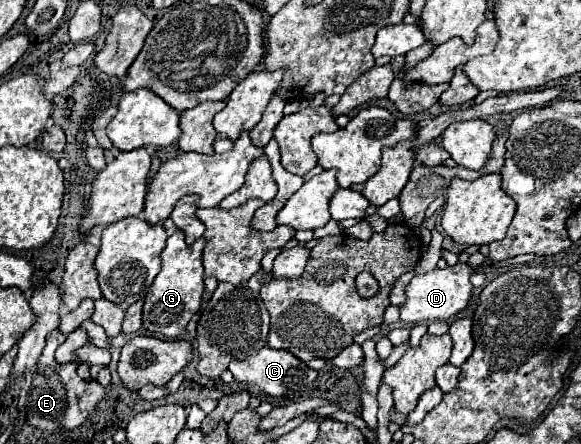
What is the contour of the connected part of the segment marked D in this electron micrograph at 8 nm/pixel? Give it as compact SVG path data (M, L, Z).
M455 264L453 268L433 268L425 274L413 276L413 280L405 286L405 304L401 306L401 320L409 322L409 324L417 324L417 322L433 322L433 320L449 320L451 316L455 316L457 312L461 312L469 298L471 298L471 282L469 276L475 270L469 268L467 264Z

